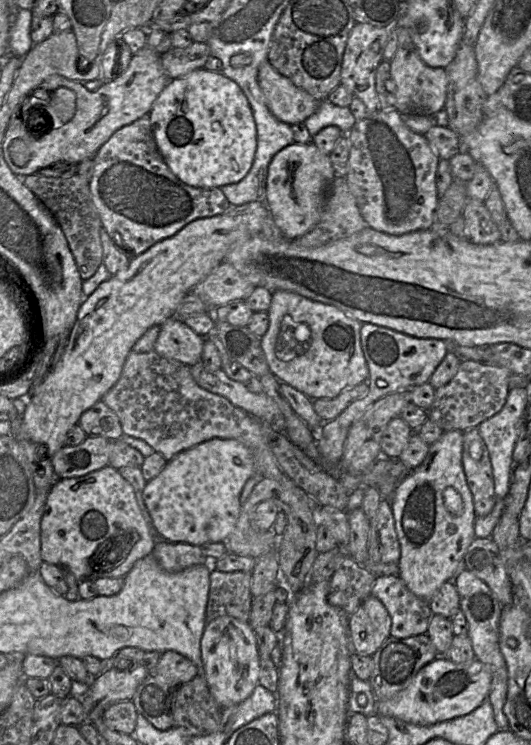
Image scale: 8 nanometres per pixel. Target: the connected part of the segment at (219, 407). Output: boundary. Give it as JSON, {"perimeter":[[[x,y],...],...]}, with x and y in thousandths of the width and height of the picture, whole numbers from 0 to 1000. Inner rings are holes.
{"perimeter":[[[290,470],[277,474],[247,471],[224,510],[192,537],[220,556],[232,583],[273,592],[315,619],[401,588],[441,589],[473,605],[482,636],[520,644],[542,642],[501,595],[484,560],[379,521],[365,511],[358,493],[309,481]]]}

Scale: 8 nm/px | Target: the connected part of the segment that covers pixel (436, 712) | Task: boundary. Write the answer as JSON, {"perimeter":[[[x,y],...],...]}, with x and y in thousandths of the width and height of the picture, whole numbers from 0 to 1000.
{"perimeter":[[[825,881],[798,894],[772,919],[746,936],[708,942],[712,961],[736,961],[761,969],[804,974],[874,961],[900,950],[925,923],[923,897],[900,885],[876,890],[855,890],[842,882]]]}

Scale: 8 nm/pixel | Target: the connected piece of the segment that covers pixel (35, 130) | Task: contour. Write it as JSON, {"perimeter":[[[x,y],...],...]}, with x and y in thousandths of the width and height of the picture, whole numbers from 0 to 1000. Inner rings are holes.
{"perimeter":[[[273,60],[269,64],[250,72],[237,95],[211,109],[200,109],[179,122],[168,122],[154,110],[126,106],[119,102],[98,101],[77,110],[56,126],[55,146],[47,161],[40,156],[30,156],[30,149],[19,157],[19,162],[4,191],[6,211],[19,228],[38,240],[47,236],[66,234],[81,226],[92,226],[107,220],[149,220],[153,216],[175,211],[185,200],[205,188],[205,185],[232,169],[279,156],[282,148],[294,136],[298,128],[322,106],[313,99],[305,85],[303,74],[292,67]],[[111,117],[122,117],[136,121],[143,128],[143,149],[137,158],[115,170],[100,169],[98,158],[85,150],[79,150],[89,162],[83,161],[72,170],[55,166],[55,161],[64,152],[75,152],[75,138],[89,136],[92,126]]]}

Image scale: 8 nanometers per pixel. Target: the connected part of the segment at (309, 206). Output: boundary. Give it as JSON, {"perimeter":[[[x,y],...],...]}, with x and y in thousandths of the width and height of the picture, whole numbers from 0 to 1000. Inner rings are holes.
{"perimeter":[[[588,191],[550,192],[527,201],[510,215],[503,238],[501,275],[535,319],[556,322],[586,310],[603,297],[620,246],[633,236],[621,209],[606,205]]]}

